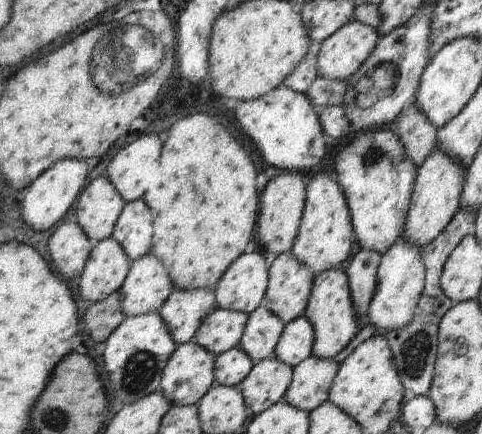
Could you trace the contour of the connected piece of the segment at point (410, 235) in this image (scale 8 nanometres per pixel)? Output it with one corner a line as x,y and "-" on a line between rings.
436,146
417,168
417,177
400,238
414,247
422,248
430,244
459,211
459,198
465,183
465,174
466,169
463,169
460,163

